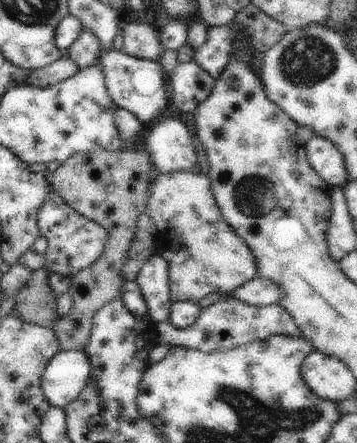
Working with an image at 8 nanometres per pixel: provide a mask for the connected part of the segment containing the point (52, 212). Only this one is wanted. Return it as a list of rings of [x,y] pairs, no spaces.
[[[49,191],[47,194],[45,201],[38,209],[36,222],[40,235],[48,241],[48,248],[44,253],[45,262],[43,267],[47,268],[49,273],[72,278],[82,269],[93,265],[101,257],[101,253],[107,245],[109,233],[105,231],[105,227],[101,227],[98,223],[88,220],[83,214],[77,213],[55,191]]]

